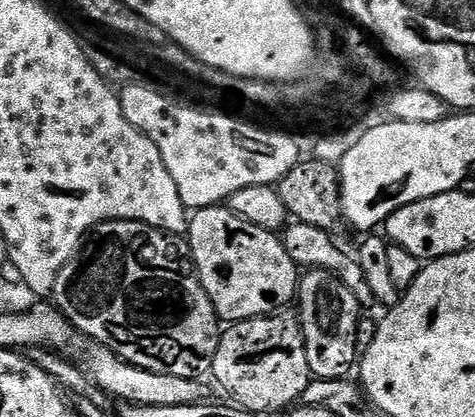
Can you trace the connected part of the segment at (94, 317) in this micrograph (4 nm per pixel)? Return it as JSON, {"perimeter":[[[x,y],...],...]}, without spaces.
{"perimeter":[[[107,220],[98,224],[81,247],[68,262],[59,270],[59,278],[55,278],[55,290],[51,297],[52,303],[61,313],[73,323],[84,336],[90,336],[103,346],[110,348],[116,356],[123,357],[128,364],[134,364],[140,368],[146,368],[152,372],[162,372],[168,376],[182,376],[183,378],[194,378],[197,372],[208,373],[213,367],[215,350],[219,339],[219,317],[213,308],[213,303],[208,294],[203,290],[201,280],[197,277],[197,269],[193,266],[193,257],[189,245],[180,235],[162,232],[159,228],[152,228],[150,224],[144,224],[138,220]]]}

